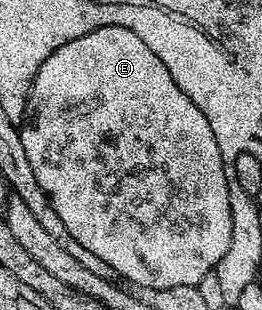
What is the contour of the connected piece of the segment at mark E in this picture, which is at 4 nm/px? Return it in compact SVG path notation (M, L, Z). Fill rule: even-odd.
M106 26L97 28L93 32L85 32L85 36L77 36L77 40L69 40L69 44L61 44L53 56L37 68L37 76L31 85L31 93L27 96L27 108L29 113L22 123L19 135L21 145L25 147L25 157L29 159L29 165L37 175L37 184L49 196L53 204L53 212L61 216L65 228L69 228L73 240L86 248L88 252L94 252L99 259L105 260L109 268L124 283L132 287L144 286L147 292L154 292L161 288L173 288L180 284L193 284L199 286L203 281L212 277L218 261L225 256L229 249L229 242L233 236L233 220L230 219L229 187L226 184L226 168L222 162L221 148L217 144L217 136L213 136L213 128L209 128L209 120L205 120L205 112L177 88L177 80L169 76L169 68L153 56L153 52L129 28L120 26Z

